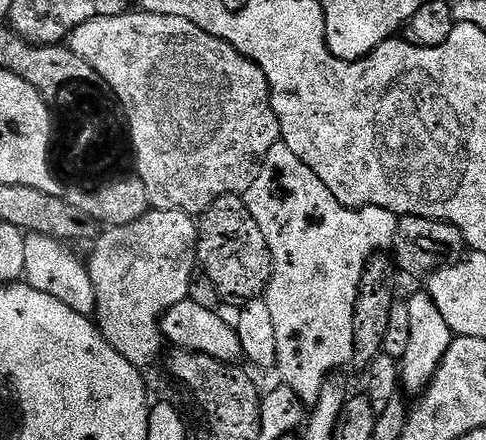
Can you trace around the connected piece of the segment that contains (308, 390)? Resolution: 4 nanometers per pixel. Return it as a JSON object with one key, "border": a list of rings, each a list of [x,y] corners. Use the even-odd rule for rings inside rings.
{"border":[[[283,142],[275,144],[275,146],[264,156],[264,163],[260,166],[260,172],[254,178],[254,182],[248,187],[246,193],[248,209],[254,218],[254,222],[258,222],[258,226],[262,230],[262,234],[266,234],[268,245],[272,251],[272,277],[268,283],[268,291],[266,299],[271,308],[271,314],[274,317],[275,337],[278,338],[278,354],[276,355],[275,367],[280,368],[279,378],[285,385],[292,388],[296,393],[300,403],[304,406],[313,406],[318,402],[319,394],[322,391],[323,383],[326,382],[328,376],[332,375],[335,370],[341,369],[342,364],[351,365],[352,355],[354,354],[354,314],[355,302],[359,297],[360,284],[363,281],[364,270],[367,262],[378,250],[388,250],[396,243],[396,222],[397,215],[385,208],[347,208],[342,202],[338,202],[338,198],[330,189],[322,182],[322,178],[318,176],[310,168],[306,166],[306,162],[302,162],[302,158],[290,149]]]}

